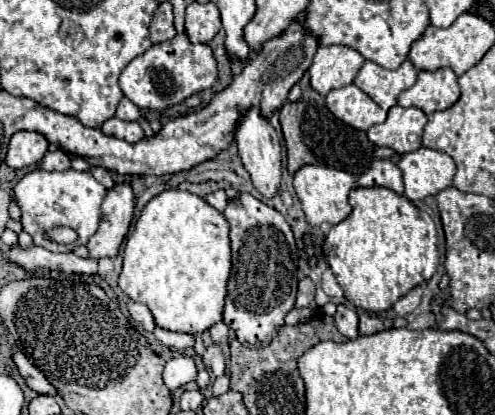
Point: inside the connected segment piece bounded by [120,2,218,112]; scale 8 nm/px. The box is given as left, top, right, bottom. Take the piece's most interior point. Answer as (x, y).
(167, 73)

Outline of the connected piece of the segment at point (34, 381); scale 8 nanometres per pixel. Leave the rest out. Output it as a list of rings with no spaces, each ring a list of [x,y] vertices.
[[[16,350],[16,352],[12,354],[12,360],[14,360],[18,372],[22,374],[22,378],[26,380],[26,384],[28,384],[34,392],[46,394],[46,396],[56,396],[56,394],[58,394],[58,390],[46,380],[46,376],[44,376],[36,366],[32,366],[30,360],[28,360],[20,350]]]

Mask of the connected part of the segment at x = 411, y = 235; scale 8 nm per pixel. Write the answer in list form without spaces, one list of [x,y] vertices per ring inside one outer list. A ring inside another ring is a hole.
[[[352,188],[352,212],[326,236],[328,264],[344,296],[366,312],[384,312],[414,286],[430,280],[438,268],[436,226],[428,212],[416,208],[390,188]]]

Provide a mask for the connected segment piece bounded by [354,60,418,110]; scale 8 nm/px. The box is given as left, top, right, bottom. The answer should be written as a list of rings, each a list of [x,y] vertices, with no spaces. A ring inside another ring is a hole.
[[[406,60],[398,70],[386,70],[376,62],[364,62],[354,84],[368,94],[382,110],[396,104],[398,94],[410,88],[418,78],[418,70],[410,60]]]

